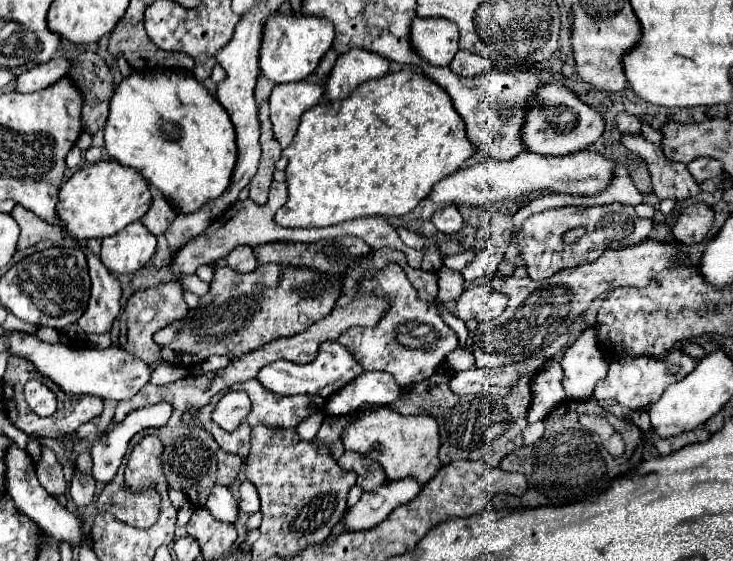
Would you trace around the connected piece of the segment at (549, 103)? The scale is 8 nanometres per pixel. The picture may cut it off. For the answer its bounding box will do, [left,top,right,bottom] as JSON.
[522,84,606,156]

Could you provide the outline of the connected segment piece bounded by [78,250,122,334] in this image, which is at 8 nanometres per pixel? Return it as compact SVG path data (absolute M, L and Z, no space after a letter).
M84 250L84 252L90 266L92 292L90 292L88 308L78 320L78 326L86 334L106 334L112 330L112 324L120 312L122 290L118 280L106 270L100 258L94 256L90 250Z

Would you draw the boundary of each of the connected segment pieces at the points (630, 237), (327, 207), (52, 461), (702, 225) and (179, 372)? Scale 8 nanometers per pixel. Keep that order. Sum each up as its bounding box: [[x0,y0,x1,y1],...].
[[518,204,654,280],[276,70,476,228],[36,448,66,496],[672,202,714,246],[150,362,186,386]]

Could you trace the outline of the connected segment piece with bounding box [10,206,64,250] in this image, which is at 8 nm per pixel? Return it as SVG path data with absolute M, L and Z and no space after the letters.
M14 206L14 210L10 214L22 230L20 240L18 240L18 250L34 246L40 240L62 240L64 238L62 230L58 226L44 224L44 220L40 220L34 212L30 212L22 206Z

